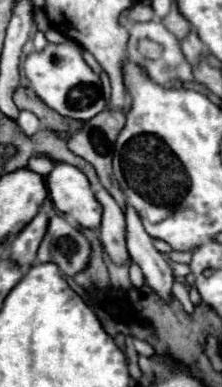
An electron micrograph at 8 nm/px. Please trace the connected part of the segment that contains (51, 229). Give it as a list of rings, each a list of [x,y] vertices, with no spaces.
[[[53,216],[47,226],[47,234],[37,250],[37,262],[53,262],[65,276],[75,276],[87,266],[89,242],[63,216]]]

